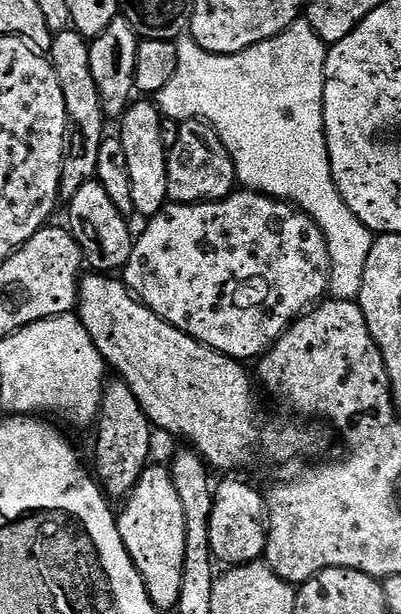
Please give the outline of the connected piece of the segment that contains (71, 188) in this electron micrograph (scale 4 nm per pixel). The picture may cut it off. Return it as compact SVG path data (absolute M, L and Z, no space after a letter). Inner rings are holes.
M74 29L58 32L52 38L49 48L49 58L57 73L61 93L65 97L69 124L67 154L63 156L63 168L59 182L59 197L63 201L77 197L77 192L84 185L93 182L97 173L97 153L101 153L101 145L105 138L105 132L103 132L105 116L101 105L101 93L97 89L97 81L93 81L93 69L89 65L90 52L88 40Z

